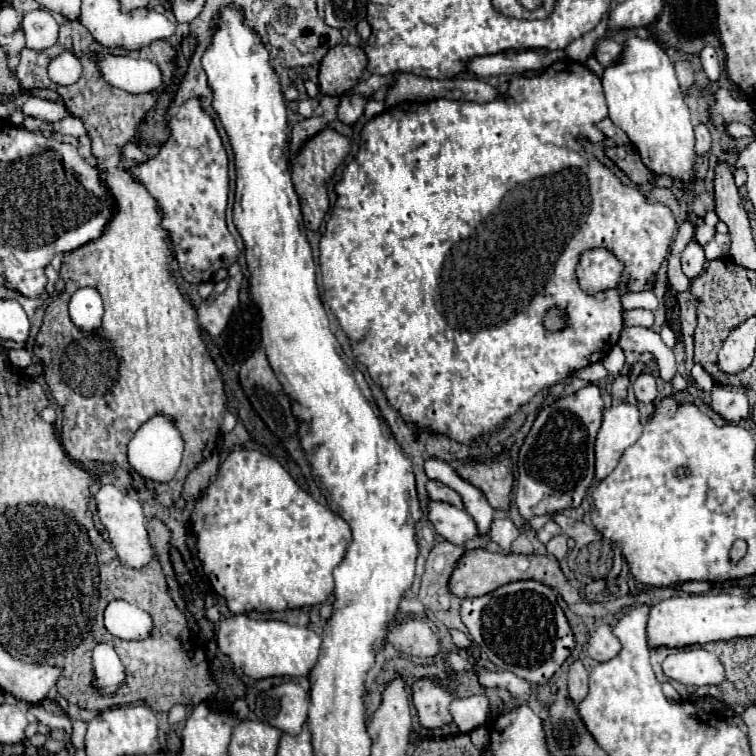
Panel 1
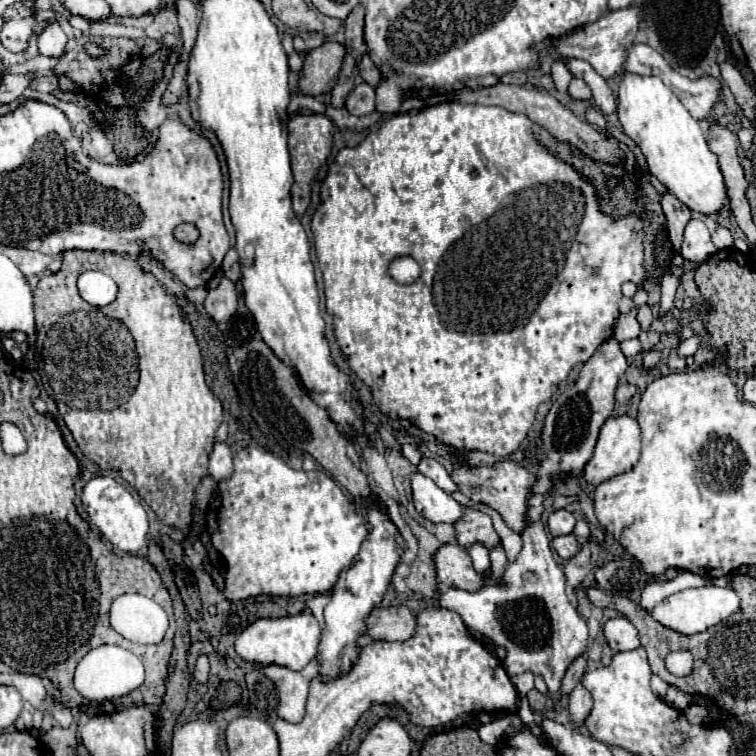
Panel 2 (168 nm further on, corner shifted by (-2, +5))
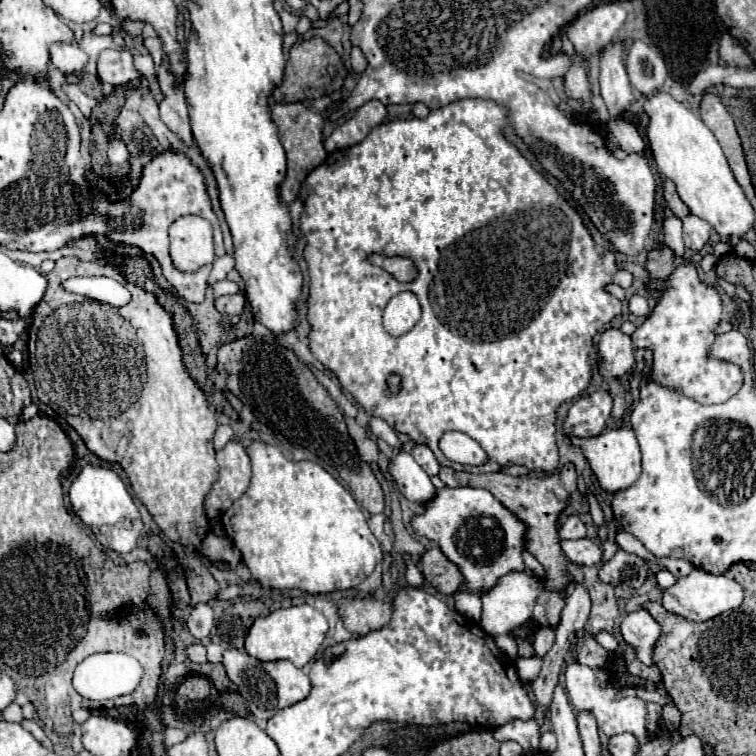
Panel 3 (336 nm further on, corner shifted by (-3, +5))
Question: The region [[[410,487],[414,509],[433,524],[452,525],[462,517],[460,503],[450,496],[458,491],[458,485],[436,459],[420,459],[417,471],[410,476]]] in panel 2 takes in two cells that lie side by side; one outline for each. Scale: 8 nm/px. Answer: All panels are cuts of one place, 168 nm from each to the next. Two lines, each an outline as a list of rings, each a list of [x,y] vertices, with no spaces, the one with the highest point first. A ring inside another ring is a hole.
[[[426,456],[421,458],[417,465],[417,471],[433,480],[444,492],[458,491],[458,485],[453,482],[451,474],[448,474],[446,468],[434,458]]]
[[[418,471],[412,473],[410,487],[414,509],[433,524],[445,522],[452,525],[462,517],[460,503],[424,474]]]

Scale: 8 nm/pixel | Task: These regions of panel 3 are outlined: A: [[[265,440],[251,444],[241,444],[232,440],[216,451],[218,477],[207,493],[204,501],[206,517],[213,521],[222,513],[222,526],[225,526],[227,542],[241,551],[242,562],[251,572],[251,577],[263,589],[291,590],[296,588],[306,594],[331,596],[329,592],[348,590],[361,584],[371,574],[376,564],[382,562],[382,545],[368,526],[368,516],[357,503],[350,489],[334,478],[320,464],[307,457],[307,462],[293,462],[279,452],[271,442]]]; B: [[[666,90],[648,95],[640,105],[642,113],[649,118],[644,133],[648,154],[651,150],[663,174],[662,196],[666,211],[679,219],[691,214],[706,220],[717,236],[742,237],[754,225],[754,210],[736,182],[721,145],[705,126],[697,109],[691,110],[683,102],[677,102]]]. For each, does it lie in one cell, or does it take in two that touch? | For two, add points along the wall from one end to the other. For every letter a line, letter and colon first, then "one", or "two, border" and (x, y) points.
A: two, border (245, 444), (245, 453), (251, 468), (250, 480), (245, 491), (225, 512)
B: two, border (663, 179), (668, 178), (672, 182), (679, 199), (688, 208), (690, 213)

